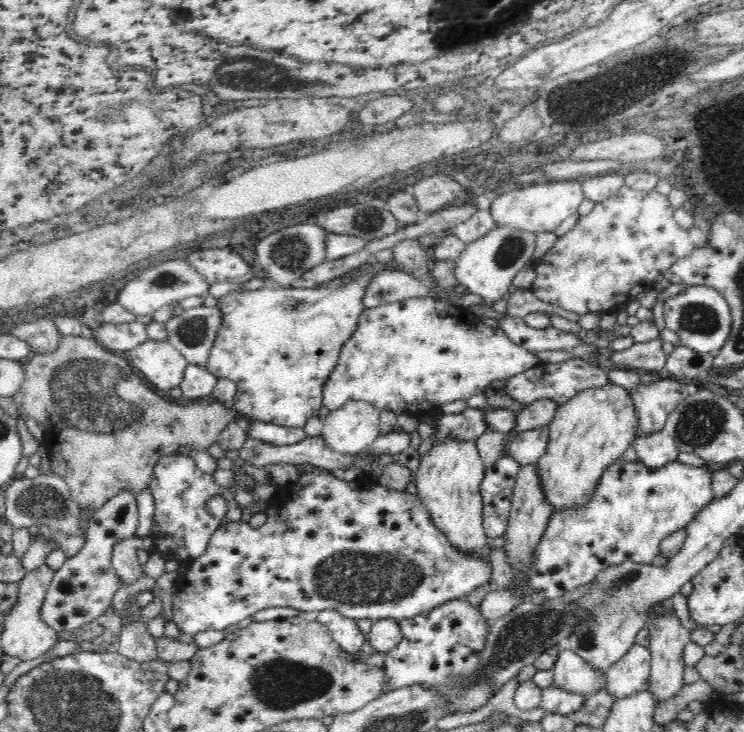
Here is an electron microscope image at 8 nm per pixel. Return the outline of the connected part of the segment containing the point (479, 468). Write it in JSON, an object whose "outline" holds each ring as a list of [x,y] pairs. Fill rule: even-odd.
{"outline":[[[448,437],[443,441],[436,441],[426,454],[420,457],[419,466],[413,475],[413,481],[417,485],[417,494],[424,507],[430,511],[433,524],[442,532],[448,541],[458,547],[464,555],[472,553],[479,555],[486,544],[487,534],[483,526],[483,500],[479,486],[485,475],[486,466],[480,456],[476,441],[456,439]]]}

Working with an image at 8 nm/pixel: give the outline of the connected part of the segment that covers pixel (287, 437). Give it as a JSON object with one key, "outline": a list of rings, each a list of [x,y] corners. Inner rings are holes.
{"outline":[[[262,421],[252,422],[246,434],[256,440],[278,446],[291,445],[307,437],[304,427],[285,427]]]}

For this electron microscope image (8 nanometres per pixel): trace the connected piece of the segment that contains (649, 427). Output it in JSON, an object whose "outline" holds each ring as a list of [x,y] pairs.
{"outline":[[[660,377],[656,382],[650,384],[640,382],[636,388],[630,388],[628,393],[632,395],[632,403],[636,405],[636,415],[638,415],[636,437],[664,430],[668,416],[672,414],[678,403],[682,402],[693,390],[690,383],[670,377]]]}

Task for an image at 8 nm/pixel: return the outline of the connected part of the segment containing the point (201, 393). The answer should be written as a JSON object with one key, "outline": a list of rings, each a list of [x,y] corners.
{"outline":[[[188,364],[180,384],[181,396],[191,402],[210,401],[217,380],[218,378],[204,366]]]}

